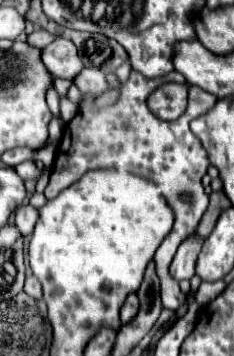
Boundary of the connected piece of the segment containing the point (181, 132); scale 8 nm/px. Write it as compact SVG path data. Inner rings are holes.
M132 72L128 82L120 86L118 102L102 110L94 106L94 96L84 96L84 100L78 104L78 114L64 128L64 136L58 146L60 152L56 152L54 170L44 194L48 200L52 200L64 188L80 180L84 172L96 170L96 168L128 170L132 174L150 178L162 190L162 196L168 200L168 204L172 206L176 214L174 228L164 238L162 246L156 250L154 264L156 264L156 274L160 278L160 296L162 296L164 308L178 310L178 306L186 300L186 294L182 294L178 282L170 276L168 268L176 254L176 248L180 246L184 238L188 238L196 230L204 210L208 208L208 194L204 192L204 186L200 180L206 174L210 162L208 162L206 150L190 132L190 120L206 114L206 110L212 106L212 102L216 102L216 98L197 86L188 85L186 112L176 122L162 122L148 110L146 98L160 84L167 81L168 75L152 80L144 78L138 72ZM182 194L188 194L190 200L180 200Z

